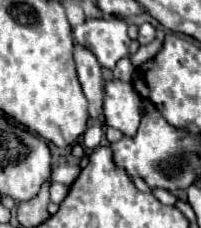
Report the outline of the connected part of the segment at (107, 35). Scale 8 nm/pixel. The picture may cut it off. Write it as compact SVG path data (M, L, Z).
M121 18L85 20L73 28L73 38L77 44L89 48L105 68L113 68L117 60L129 56L127 44L131 38L127 36L127 22Z

